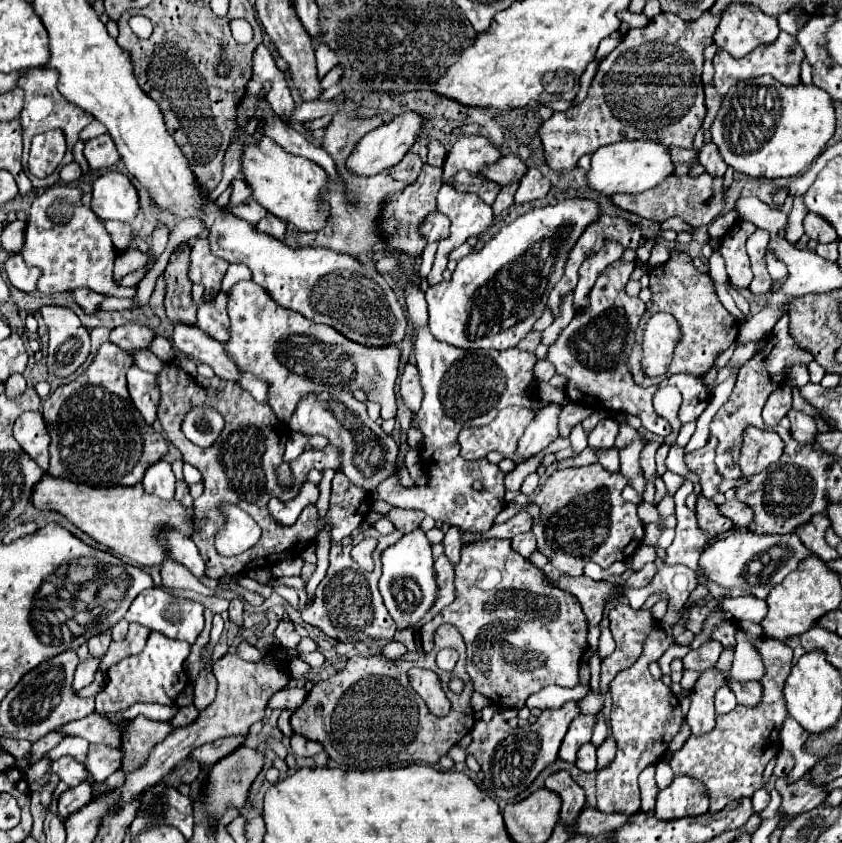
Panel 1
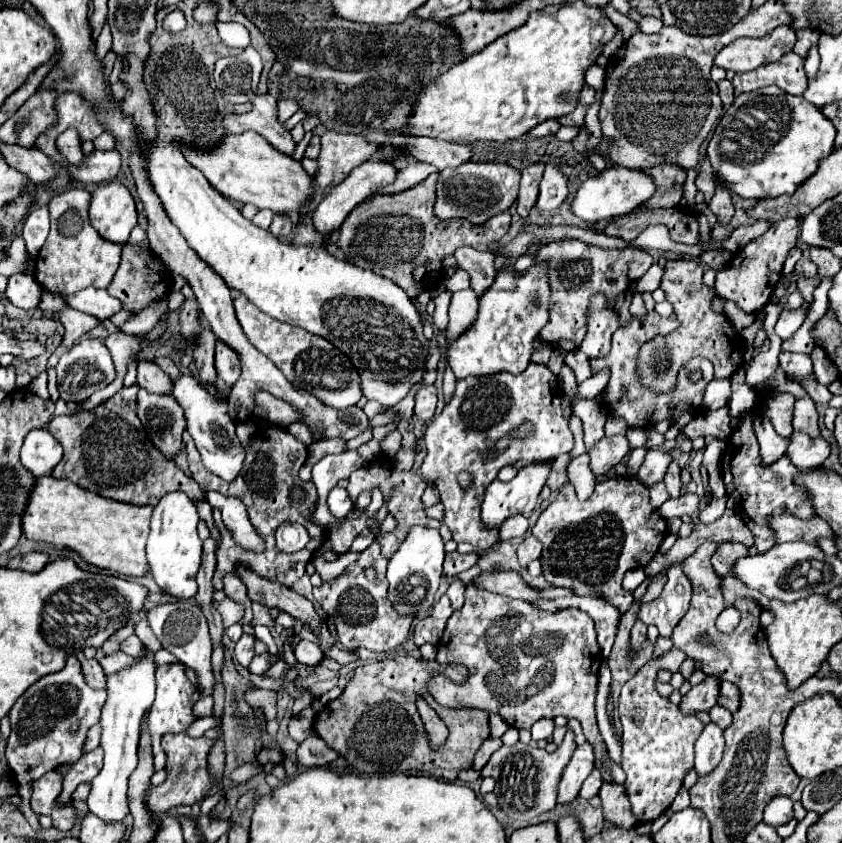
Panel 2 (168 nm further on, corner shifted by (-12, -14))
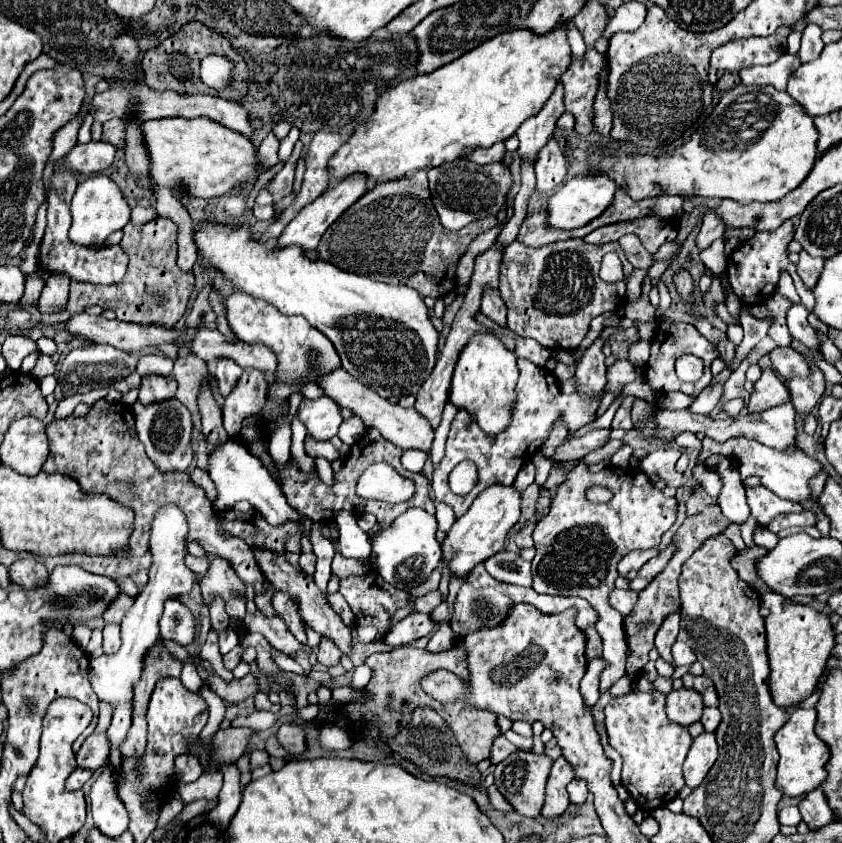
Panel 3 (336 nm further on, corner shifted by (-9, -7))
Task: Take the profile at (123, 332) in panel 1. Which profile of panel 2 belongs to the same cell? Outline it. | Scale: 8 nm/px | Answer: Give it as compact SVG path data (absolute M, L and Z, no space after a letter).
M141 361L137 365L137 371L139 371L137 385L141 389L147 389L147 391L157 393L157 395L169 395L171 393L171 379L155 363Z

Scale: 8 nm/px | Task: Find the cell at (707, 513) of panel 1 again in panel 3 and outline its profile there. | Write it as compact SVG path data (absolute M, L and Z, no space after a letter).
M752 546L752 548L744 548L744 550L740 550L740 552L736 552L732 558L730 558L730 566L738 572L738 576L746 582L746 584L750 584L752 588L758 584L758 576L756 576L756 572L754 572L754 568L752 568L752 564L756 562L756 558L760 558L760 556L764 556L764 548L762 546Z

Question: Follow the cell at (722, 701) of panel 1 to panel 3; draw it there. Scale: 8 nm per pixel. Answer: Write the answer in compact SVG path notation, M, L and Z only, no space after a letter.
M704 708L704 714L702 714L700 722L704 724L706 732L714 732L720 724L720 718L722 718L722 714L720 714L718 708Z

